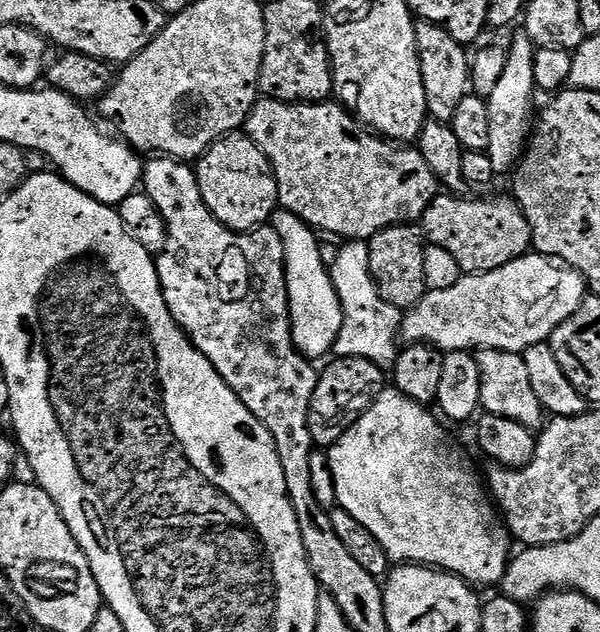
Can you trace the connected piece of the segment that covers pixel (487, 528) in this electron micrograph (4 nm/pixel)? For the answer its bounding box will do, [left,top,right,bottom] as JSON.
[326,389,513,586]

